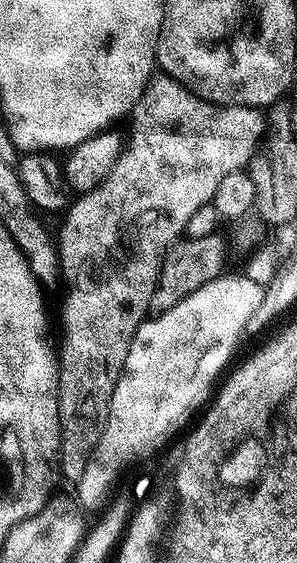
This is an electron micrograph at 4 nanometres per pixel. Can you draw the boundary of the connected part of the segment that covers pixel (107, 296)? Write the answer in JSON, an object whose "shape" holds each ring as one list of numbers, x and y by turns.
{"shape":[[163,73,153,74,146,85,146,89,142,89,142,97,138,97,138,101,132,106,130,116,132,124,128,127,128,135,126,131,126,138,123,140,118,161,114,161,108,176,93,191,83,192,73,201,72,208,70,208,70,203,67,210,63,212,63,215,65,214,64,224,60,227,60,239,58,235,58,254,60,256,62,284,64,283,64,291,68,296,60,303,60,347,58,343,60,384,58,385,58,405,60,406,60,446,63,454,65,456,68,454,70,462,77,463,77,465,87,463,88,456,98,445,98,441,106,429,114,385,118,381,120,370,124,368,126,353,130,353,130,341,134,341,134,333,138,329,138,325,143,323,149,314,150,297,156,288,165,253,173,243,177,242,187,232,190,217,194,217,194,213,198,213,198,209,211,204,217,181,222,177,227,177,230,173,247,168,252,159,252,154,256,152,256,148,260,146,260,140,264,137,265,118,265,112,261,108,211,103,202,97,198,97,193,91,186,89,169,75]]}

